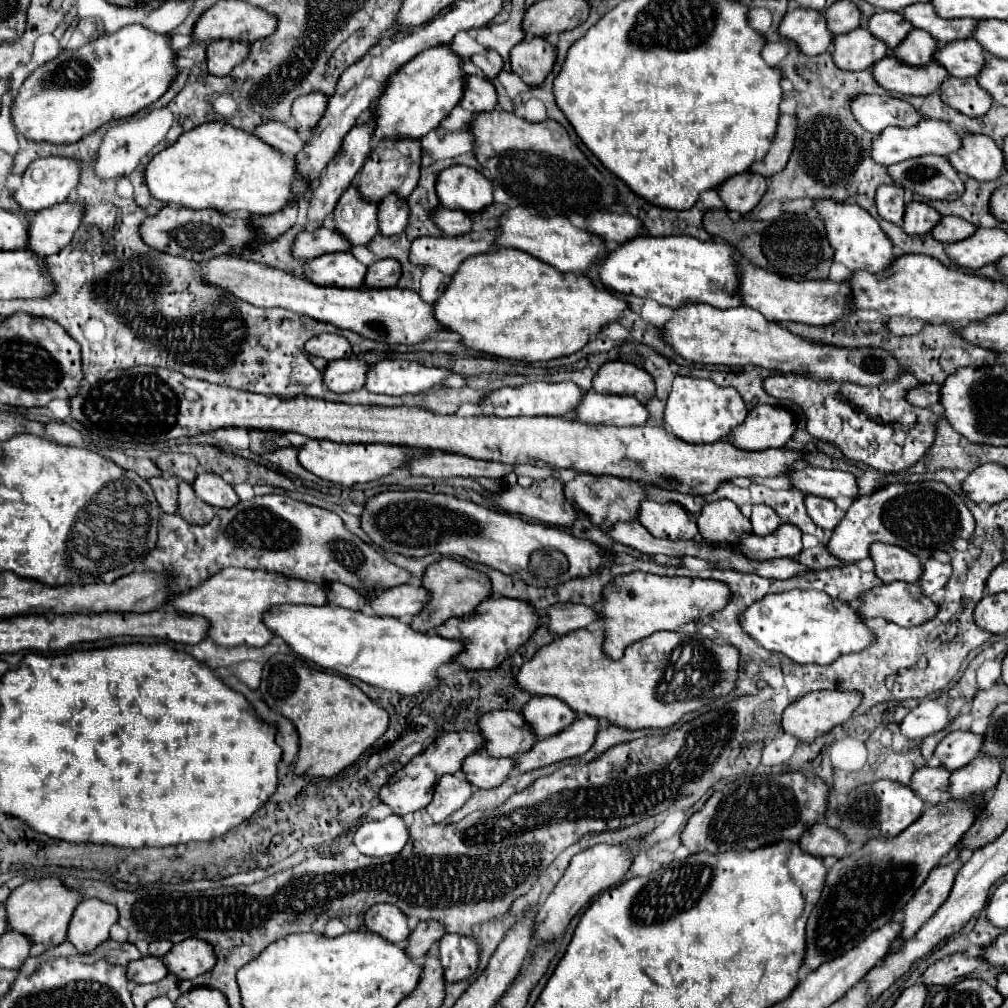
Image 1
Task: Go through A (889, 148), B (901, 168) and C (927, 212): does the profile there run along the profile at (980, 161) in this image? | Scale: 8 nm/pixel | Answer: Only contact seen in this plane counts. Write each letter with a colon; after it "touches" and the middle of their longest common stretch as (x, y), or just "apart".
A: touches (960, 147)
B: touches (954, 167)
C: apart

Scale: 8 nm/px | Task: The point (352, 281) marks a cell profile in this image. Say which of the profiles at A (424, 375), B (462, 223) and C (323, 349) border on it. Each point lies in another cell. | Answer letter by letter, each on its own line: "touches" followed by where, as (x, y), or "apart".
A: apart
B: apart
C: apart

